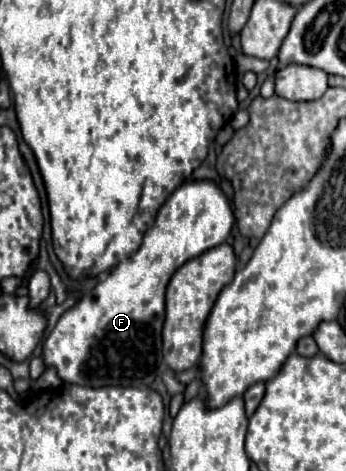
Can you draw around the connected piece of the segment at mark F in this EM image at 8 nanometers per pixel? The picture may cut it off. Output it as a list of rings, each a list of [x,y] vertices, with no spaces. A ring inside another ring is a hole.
[[[187,180],[187,182],[183,182],[183,184],[165,200],[165,204],[159,208],[157,218],[155,218],[155,224],[147,230],[141,248],[139,248],[129,260],[125,260],[125,264],[117,264],[117,266],[113,268],[113,272],[109,272],[107,278],[103,278],[103,280],[91,290],[91,296],[81,298],[81,300],[77,302],[75,308],[67,310],[67,312],[59,318],[57,326],[53,328],[53,332],[49,334],[49,338],[47,338],[45,344],[43,344],[43,360],[45,360],[45,366],[55,366],[59,378],[61,378],[63,382],[67,382],[67,384],[85,384],[85,386],[91,386],[91,388],[97,388],[97,386],[135,386],[135,388],[149,388],[151,382],[155,380],[157,364],[159,364],[159,360],[161,360],[161,328],[163,328],[163,322],[165,322],[165,288],[167,288],[167,284],[169,284],[173,272],[175,272],[181,264],[185,264],[187,260],[191,260],[193,256],[199,256],[201,252],[205,252],[205,250],[209,250],[209,248],[213,248],[213,246],[217,246],[217,244],[223,244],[223,242],[227,240],[227,236],[229,236],[233,224],[235,224],[235,214],[233,214],[233,210],[231,210],[231,202],[229,202],[229,198],[225,196],[225,192],[223,192],[213,180]]]

